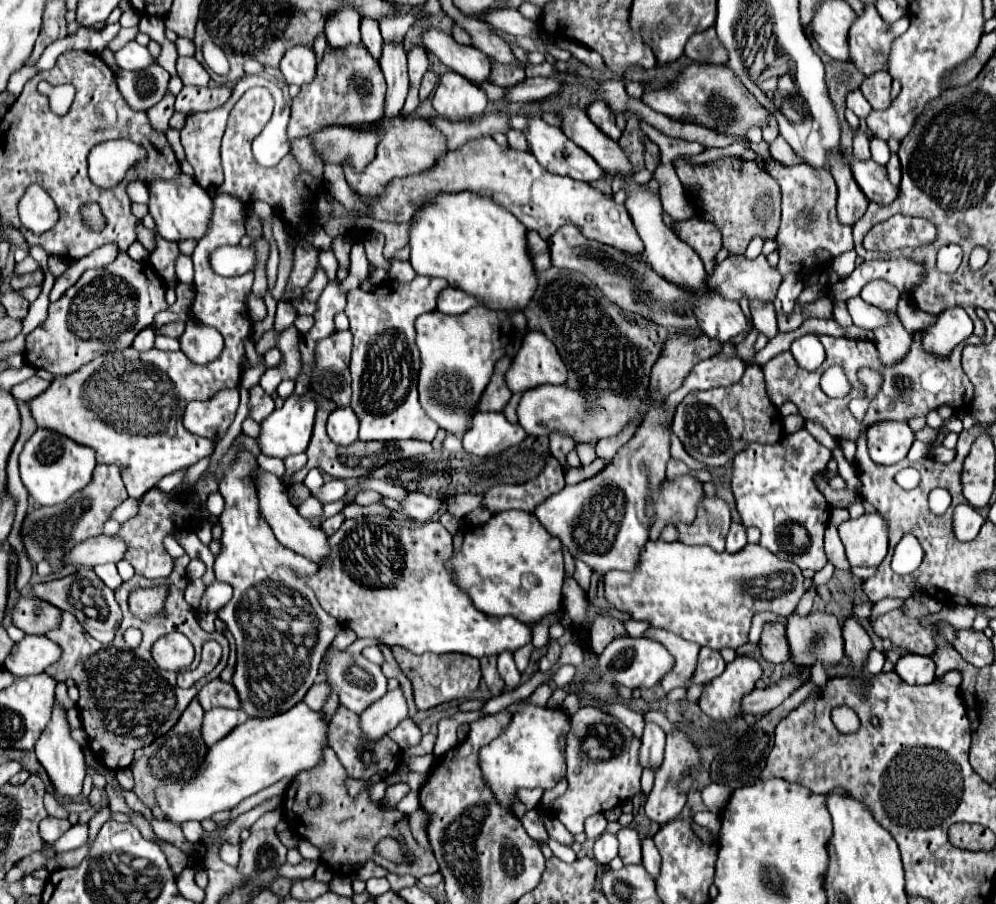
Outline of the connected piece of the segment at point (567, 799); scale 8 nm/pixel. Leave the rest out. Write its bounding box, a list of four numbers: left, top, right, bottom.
[553,708,641,834]

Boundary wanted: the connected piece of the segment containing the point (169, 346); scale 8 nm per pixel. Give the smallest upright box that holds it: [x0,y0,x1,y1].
[155,334,179,350]

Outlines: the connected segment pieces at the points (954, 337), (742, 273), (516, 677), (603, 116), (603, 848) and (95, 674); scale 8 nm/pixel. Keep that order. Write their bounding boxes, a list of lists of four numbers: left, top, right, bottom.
[[913,308,973,358],[707,254,781,302],[497,652,521,690],[587,100,621,140],[593,832,617,864],[45,556,230,770]]

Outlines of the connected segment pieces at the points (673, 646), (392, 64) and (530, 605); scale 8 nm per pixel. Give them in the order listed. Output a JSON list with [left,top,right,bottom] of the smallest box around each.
[[643,628,701,692],[379,42,409,116],[445,510,563,622]]

